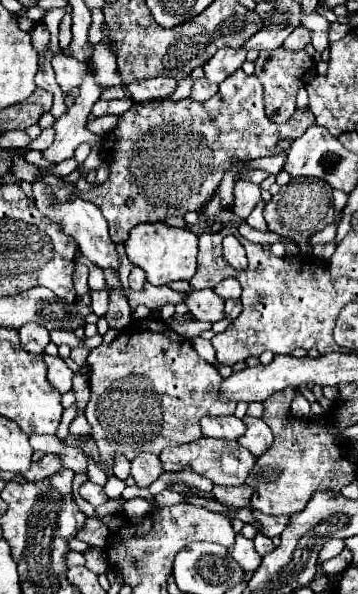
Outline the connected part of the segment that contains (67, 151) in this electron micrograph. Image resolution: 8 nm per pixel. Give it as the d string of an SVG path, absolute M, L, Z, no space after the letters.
M86 69L80 95L74 99L74 105L54 123L56 139L54 143L44 151L44 157L52 163L60 163L64 159L70 159L74 155L74 149L80 143L90 143L92 147L105 147L106 138L88 131L88 115L92 105L100 99L100 87L94 81L94 69Z

